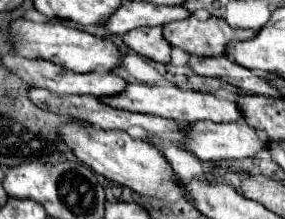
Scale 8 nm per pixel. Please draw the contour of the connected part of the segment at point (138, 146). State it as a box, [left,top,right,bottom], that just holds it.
[59,124,185,200]

